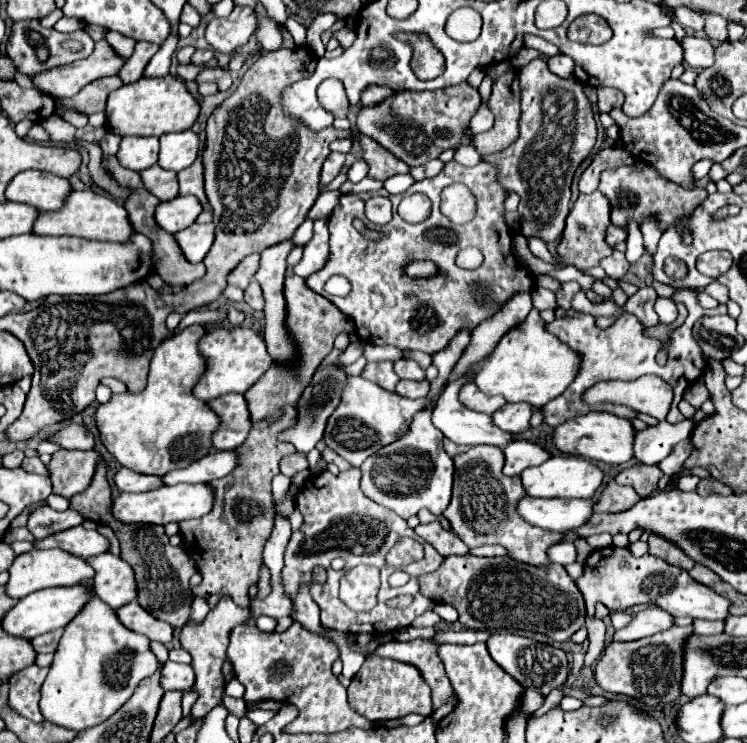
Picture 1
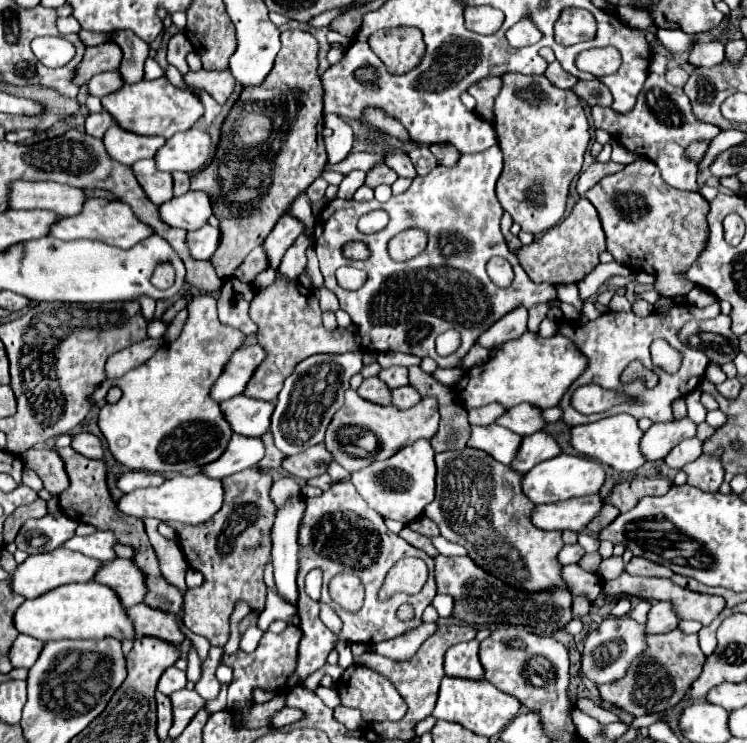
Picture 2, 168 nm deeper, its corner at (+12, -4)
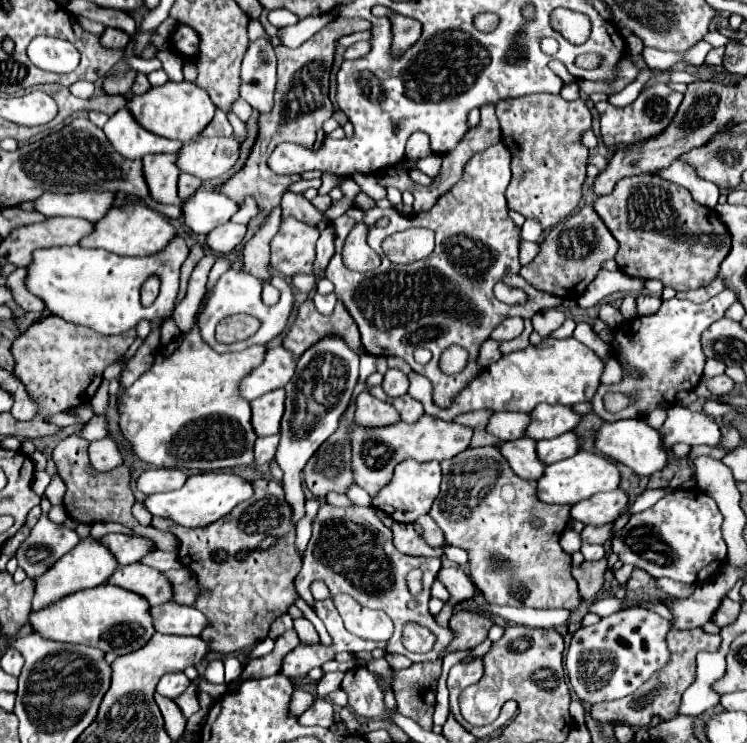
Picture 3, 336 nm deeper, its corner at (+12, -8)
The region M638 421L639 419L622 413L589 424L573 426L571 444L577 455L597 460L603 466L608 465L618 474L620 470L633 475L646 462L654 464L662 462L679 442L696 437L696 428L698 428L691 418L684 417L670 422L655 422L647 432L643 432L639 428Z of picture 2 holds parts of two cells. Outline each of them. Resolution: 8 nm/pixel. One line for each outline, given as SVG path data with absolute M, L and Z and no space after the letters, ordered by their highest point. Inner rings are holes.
M622 413L617 416L607 416L589 424L573 426L571 444L577 455L597 460L603 466L608 465L618 474L620 470L620 472L629 472L628 475L633 475L647 462L640 448L645 432L639 428L638 421L639 419Z
M688 417L670 422L655 422L641 440L641 452L648 463L662 462L679 442L696 437L696 428L696 423Z

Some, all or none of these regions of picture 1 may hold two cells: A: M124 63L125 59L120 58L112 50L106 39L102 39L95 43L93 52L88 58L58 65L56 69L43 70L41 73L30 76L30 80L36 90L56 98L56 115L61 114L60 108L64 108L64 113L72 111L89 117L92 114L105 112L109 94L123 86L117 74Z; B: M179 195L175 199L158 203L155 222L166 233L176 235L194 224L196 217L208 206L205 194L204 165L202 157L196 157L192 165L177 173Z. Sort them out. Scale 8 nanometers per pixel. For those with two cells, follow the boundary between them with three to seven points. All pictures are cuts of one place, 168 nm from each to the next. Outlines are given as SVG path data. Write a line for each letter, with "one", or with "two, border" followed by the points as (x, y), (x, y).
A: two, border (117, 75), (98, 77), (84, 85), (74, 95), (70, 97), (58, 96), (56, 98)
B: two, border (179, 195), (192, 194), (205, 206)

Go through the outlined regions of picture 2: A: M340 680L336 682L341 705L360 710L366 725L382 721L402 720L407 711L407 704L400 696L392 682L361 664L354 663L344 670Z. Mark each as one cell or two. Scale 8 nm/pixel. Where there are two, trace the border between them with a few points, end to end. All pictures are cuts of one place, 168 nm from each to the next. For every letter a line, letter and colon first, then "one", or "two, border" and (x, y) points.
A: one

